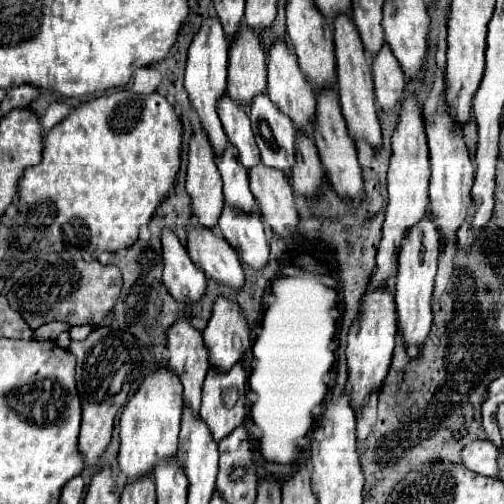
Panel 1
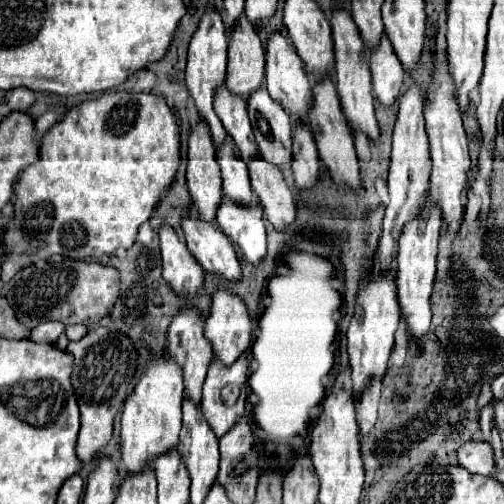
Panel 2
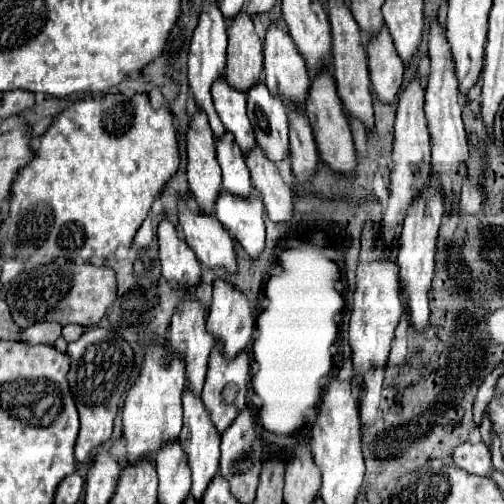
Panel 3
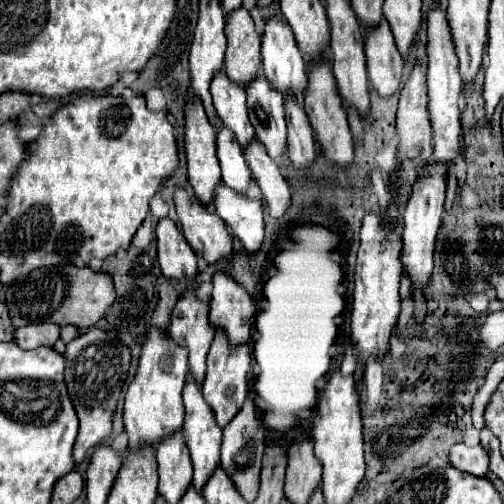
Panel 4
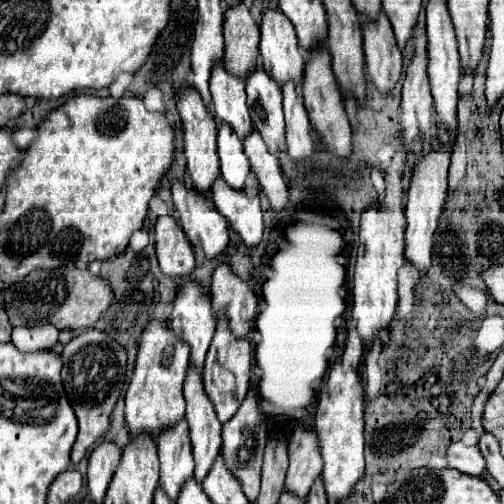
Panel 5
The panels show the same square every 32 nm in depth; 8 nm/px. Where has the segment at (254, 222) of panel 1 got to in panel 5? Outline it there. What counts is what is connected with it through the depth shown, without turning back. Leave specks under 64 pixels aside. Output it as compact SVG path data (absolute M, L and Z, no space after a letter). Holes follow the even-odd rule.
M216 180L216 188L212 190L212 200L216 204L216 210L226 218L230 228L242 238L242 242L248 248L260 244L264 222L258 198L248 198L246 192L228 188L224 180Z

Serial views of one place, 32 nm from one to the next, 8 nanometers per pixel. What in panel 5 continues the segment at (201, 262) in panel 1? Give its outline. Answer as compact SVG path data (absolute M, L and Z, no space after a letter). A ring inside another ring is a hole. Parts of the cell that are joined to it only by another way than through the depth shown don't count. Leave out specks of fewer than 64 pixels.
M182 182L172 184L174 206L182 224L184 234L188 236L194 248L202 248L208 260L214 260L228 250L228 224L216 212L212 200L200 200L200 196L188 192L188 186Z

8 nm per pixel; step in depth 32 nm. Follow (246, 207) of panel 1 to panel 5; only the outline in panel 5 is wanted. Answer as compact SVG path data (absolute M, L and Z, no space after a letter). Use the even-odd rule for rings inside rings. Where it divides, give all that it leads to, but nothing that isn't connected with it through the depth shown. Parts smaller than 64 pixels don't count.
M220 124L218 128L218 158L226 184L236 190L244 190L250 166L240 140L236 140L236 134L232 132L232 128L228 128L228 124Z

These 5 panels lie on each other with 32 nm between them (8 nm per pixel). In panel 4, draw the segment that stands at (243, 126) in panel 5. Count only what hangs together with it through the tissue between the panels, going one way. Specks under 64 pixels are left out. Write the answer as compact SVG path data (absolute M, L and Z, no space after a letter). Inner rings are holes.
M222 72L222 76L216 76L216 80L212 80L210 92L222 124L230 128L236 134L238 144L246 148L254 138L254 128L248 120L244 88L240 88L240 84L232 84Z

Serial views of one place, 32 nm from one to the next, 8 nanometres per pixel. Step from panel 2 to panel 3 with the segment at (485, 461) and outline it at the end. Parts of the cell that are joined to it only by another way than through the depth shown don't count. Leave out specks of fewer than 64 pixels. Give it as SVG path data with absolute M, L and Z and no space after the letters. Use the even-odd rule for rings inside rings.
M464 442L464 444L456 446L454 462L458 468L464 468L470 474L488 476L492 472L492 452L484 442L480 442L480 444Z

